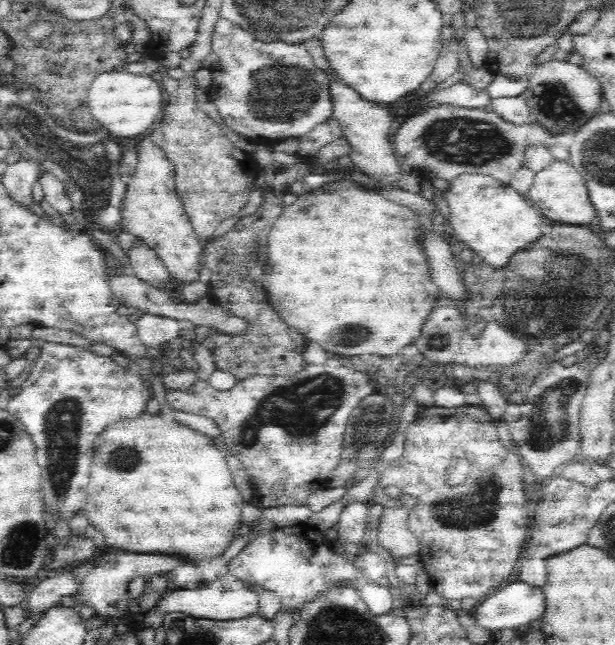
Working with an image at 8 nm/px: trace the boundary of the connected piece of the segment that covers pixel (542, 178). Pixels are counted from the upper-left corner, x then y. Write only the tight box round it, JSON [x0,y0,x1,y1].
[526,159,596,227]

